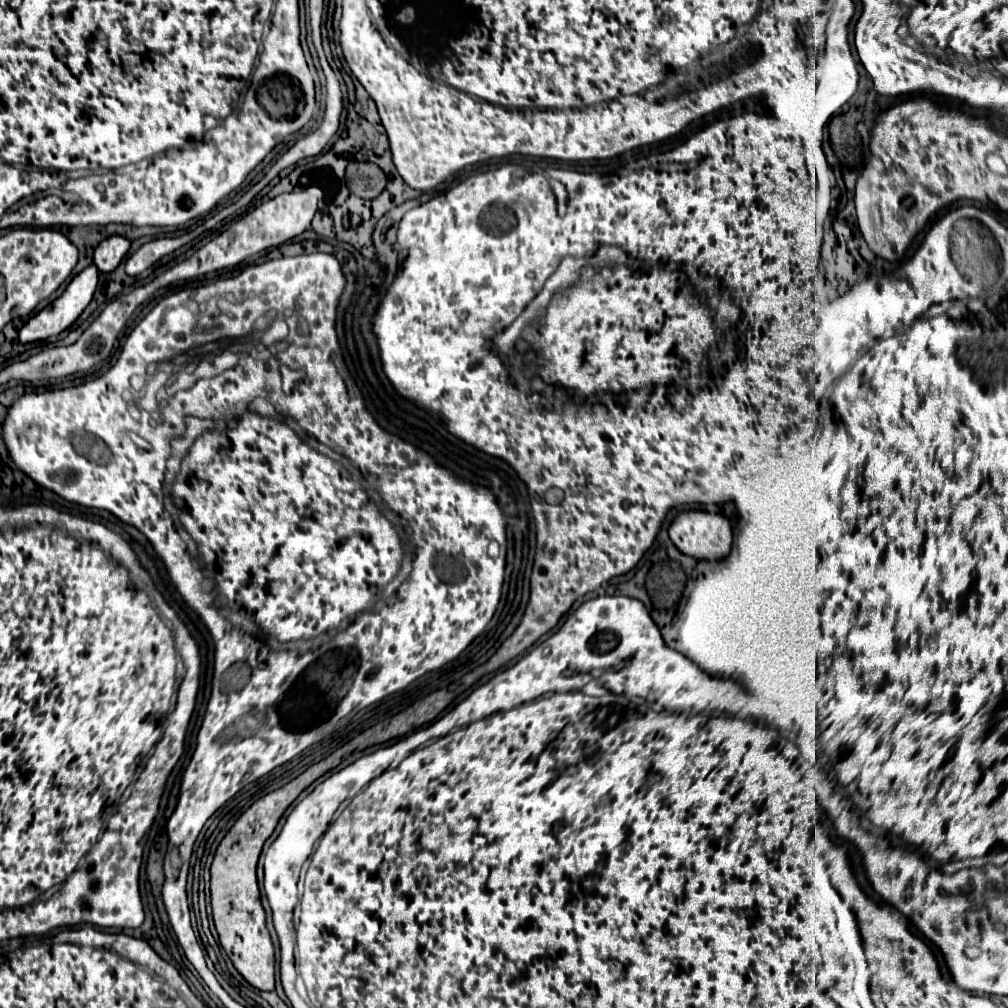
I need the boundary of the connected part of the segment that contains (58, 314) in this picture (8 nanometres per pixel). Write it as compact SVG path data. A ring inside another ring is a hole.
M95 265L75 275L67 285L67 289L61 293L61 297L57 297L51 303L51 307L39 311L21 327L19 343L43 341L69 329L75 323L75 319L85 311L85 307L91 303L97 287L97 277L99 271Z

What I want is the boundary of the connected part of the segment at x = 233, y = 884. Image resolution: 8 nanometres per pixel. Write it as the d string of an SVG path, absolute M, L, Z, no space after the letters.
M345 745L333 751L323 761L311 765L305 773L301 773L297 779L287 783L285 787L267 793L259 801L255 801L231 827L231 831L223 837L223 841L217 847L213 867L211 867L211 907L213 907L213 921L215 929L219 933L219 943L227 951L229 959L233 961L235 969L243 975L243 979L257 987L259 991L273 991L275 987L275 955L273 955L273 943L269 937L269 931L265 927L265 911L261 907L259 899L259 887L255 877L257 859L261 855L261 849L265 841L275 831L281 815L285 809L321 775L335 769L341 759L347 757Z

